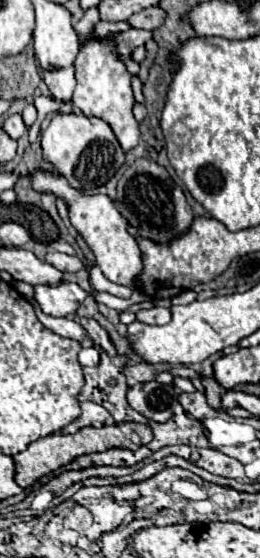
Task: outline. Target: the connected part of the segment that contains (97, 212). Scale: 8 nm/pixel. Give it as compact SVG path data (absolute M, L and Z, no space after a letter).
M36 171L34 173L34 189L36 191L48 191L54 193L70 203L70 221L78 229L78 233L86 239L90 249L96 255L96 263L102 269L102 273L124 287L136 289L138 287L138 277L142 273L142 251L136 243L136 239L128 233L128 227L124 225L124 217L118 213L116 205L106 197L106 195L82 195L80 191L74 191L58 171L48 173L48 171Z

